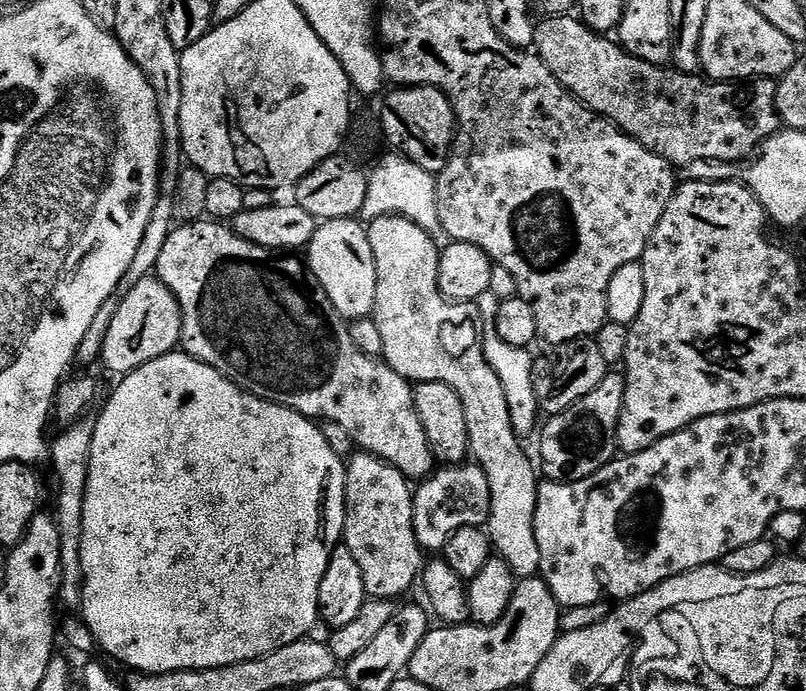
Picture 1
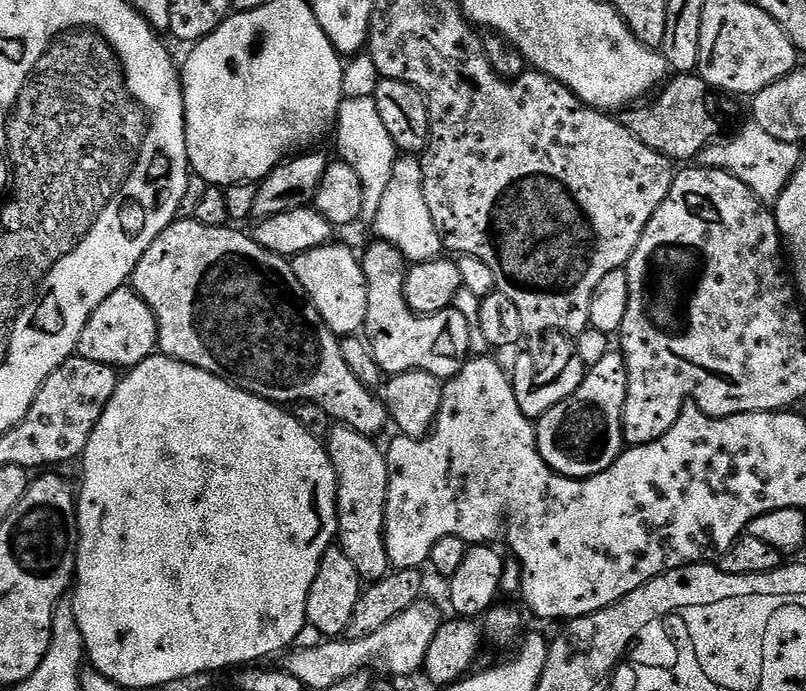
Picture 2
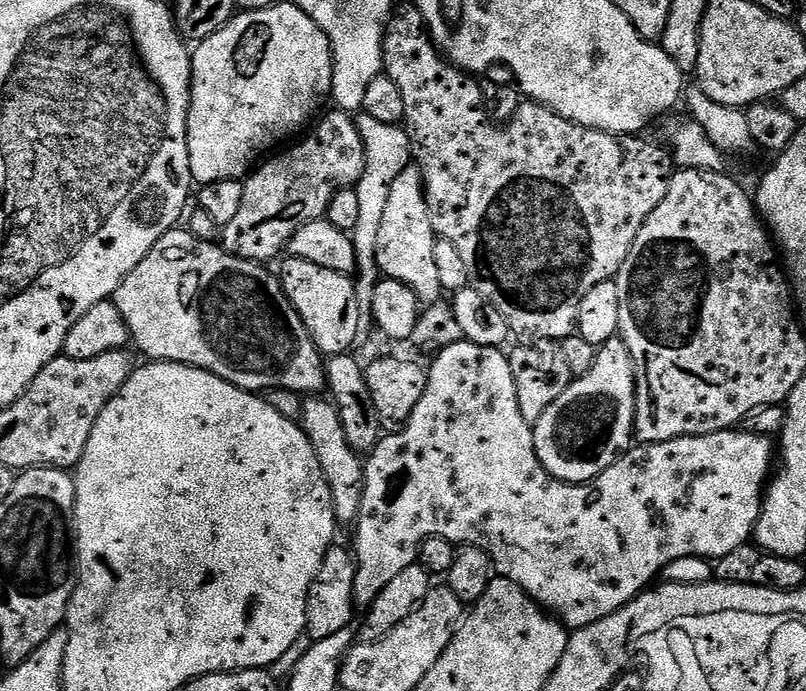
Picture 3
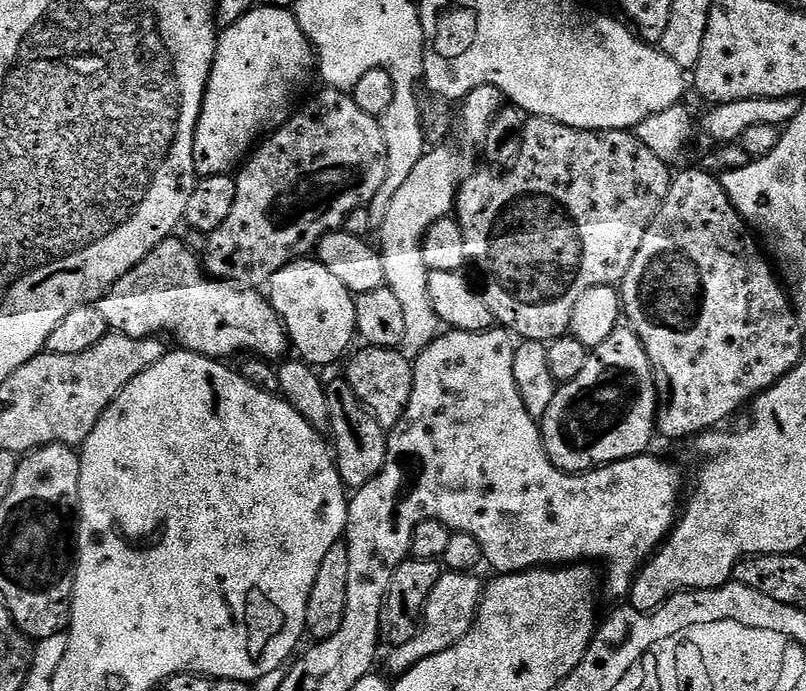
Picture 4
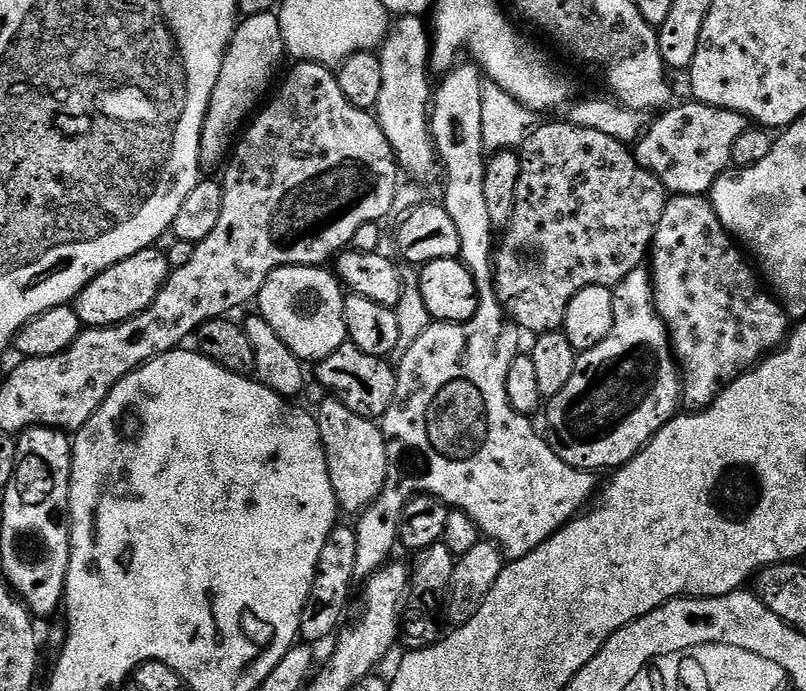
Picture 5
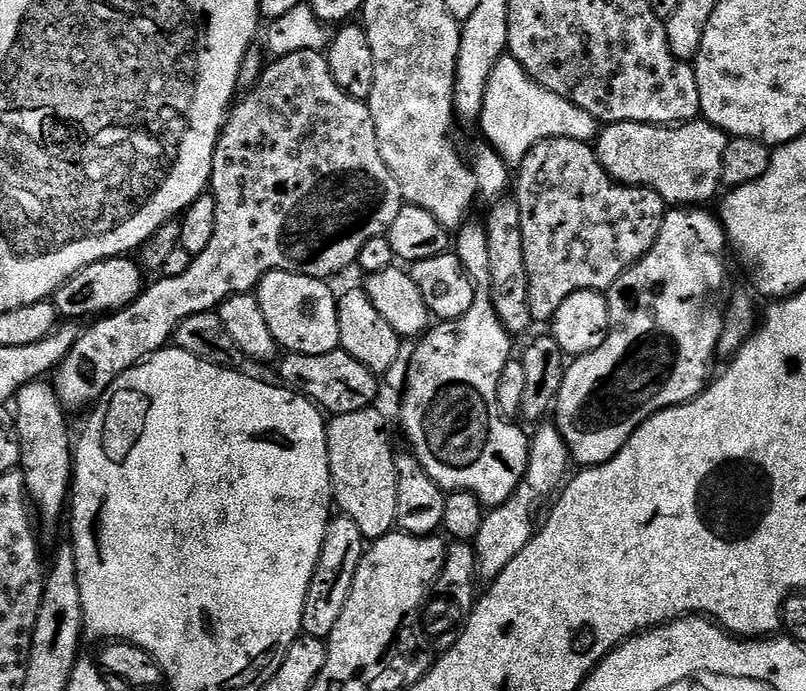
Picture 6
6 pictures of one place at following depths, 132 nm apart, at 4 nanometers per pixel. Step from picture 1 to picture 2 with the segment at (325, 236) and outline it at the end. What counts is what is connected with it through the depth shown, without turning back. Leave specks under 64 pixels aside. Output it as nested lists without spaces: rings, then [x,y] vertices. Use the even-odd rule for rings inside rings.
[[[329,242],[322,246],[291,257],[290,263],[302,290],[306,290],[309,300],[322,314],[322,322],[331,332],[343,338],[355,336],[363,329],[366,322],[368,305],[368,287],[361,257],[356,256],[344,244]]]

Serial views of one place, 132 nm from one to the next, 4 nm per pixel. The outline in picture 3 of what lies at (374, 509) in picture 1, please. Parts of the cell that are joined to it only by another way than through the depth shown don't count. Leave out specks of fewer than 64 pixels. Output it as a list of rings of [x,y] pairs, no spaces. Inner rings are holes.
[[[312,394],[305,399],[299,423],[310,446],[314,446],[314,454],[318,454],[318,466],[322,466],[322,474],[330,486],[330,498],[334,502],[337,525],[355,525],[356,515],[360,512],[360,499],[364,493],[365,461],[361,453],[353,450],[350,442],[346,442],[346,430],[342,430],[340,411],[331,399],[320,394]]]

